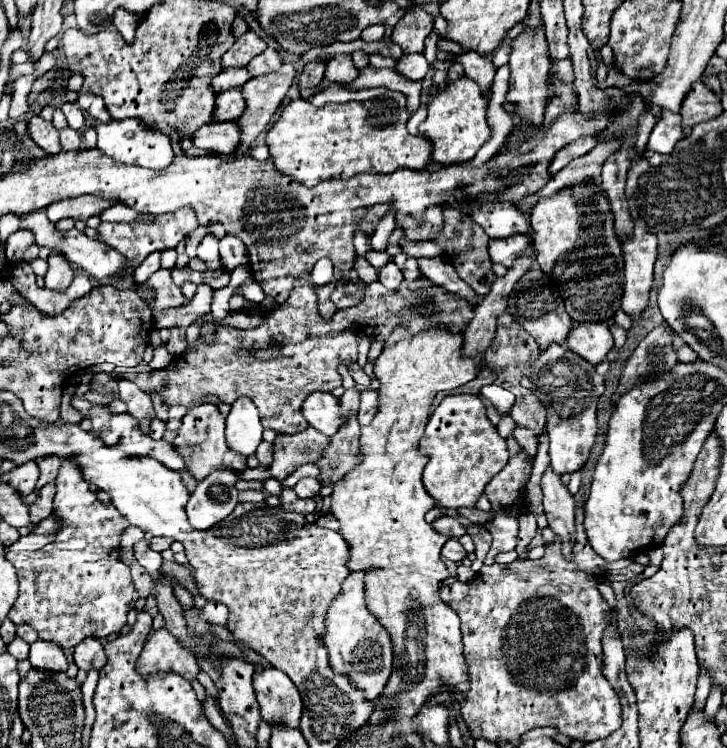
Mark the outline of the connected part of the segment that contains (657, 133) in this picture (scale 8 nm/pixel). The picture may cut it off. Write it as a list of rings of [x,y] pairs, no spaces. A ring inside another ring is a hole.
[[[660,110],[660,118],[650,134],[648,150],[670,154],[674,150],[674,144],[682,140],[682,126],[680,126],[680,114],[674,114],[670,110]]]

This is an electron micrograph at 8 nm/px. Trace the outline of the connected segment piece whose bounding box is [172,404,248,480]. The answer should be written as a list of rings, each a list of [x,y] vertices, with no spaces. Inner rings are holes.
[[[200,404],[200,406],[194,406],[192,410],[188,410],[186,416],[182,418],[182,424],[180,424],[180,430],[178,430],[178,438],[172,444],[182,454],[188,472],[194,474],[196,480],[202,480],[210,472],[222,470],[222,468],[230,468],[230,470],[234,470],[238,474],[242,474],[248,468],[246,458],[242,458],[242,454],[230,452],[230,448],[226,446],[226,440],[224,440],[224,418],[222,418],[222,414],[218,412],[218,408],[214,404]]]

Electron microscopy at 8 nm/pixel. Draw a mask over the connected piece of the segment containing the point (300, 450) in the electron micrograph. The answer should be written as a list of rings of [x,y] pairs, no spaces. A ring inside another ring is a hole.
[[[306,428],[298,434],[278,434],[274,440],[274,462],[270,466],[272,476],[282,482],[298,466],[318,460],[322,450],[328,446],[328,436],[314,428]]]

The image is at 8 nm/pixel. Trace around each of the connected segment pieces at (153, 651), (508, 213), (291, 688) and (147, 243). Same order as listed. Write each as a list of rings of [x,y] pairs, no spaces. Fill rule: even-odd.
[[[166,628],[152,632],[138,658],[136,670],[144,678],[156,672],[174,672],[186,680],[194,680],[200,672],[196,658],[186,652],[186,648]]]
[[[486,202],[466,210],[490,238],[508,238],[514,234],[528,234],[530,226],[526,216],[510,202]]]
[[[276,668],[256,670],[252,676],[252,686],[260,706],[260,716],[270,726],[300,728],[302,698],[298,688]]]
[[[182,208],[182,210],[176,210],[174,214],[162,214],[162,216],[154,216],[150,220],[136,220],[136,222],[120,222],[120,224],[110,224],[110,222],[102,222],[98,226],[98,232],[100,232],[100,242],[108,244],[110,248],[118,250],[126,264],[124,264],[124,270],[118,274],[118,278],[122,278],[126,272],[134,270],[136,266],[140,266],[144,262],[144,258],[154,252],[154,250],[168,250],[168,248],[176,248],[176,244],[180,240],[184,240],[192,230],[198,228],[198,220],[196,220],[196,214],[190,210],[190,208]]]

